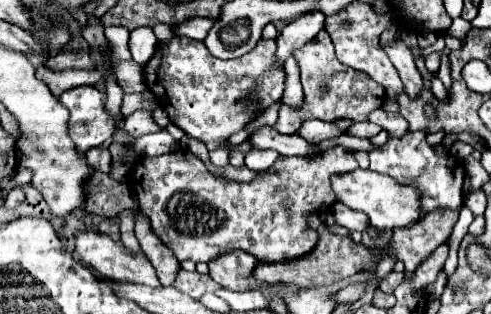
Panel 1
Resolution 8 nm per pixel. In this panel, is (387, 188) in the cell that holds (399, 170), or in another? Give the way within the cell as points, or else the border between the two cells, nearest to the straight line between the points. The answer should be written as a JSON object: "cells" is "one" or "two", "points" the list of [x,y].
{"cells":"two","points":[[369,169],[391,176],[396,182],[404,186],[418,189],[421,217]]}

